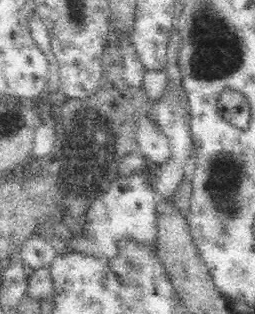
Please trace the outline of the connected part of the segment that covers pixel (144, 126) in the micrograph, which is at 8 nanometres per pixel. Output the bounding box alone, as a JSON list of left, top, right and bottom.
[135,119,173,164]

